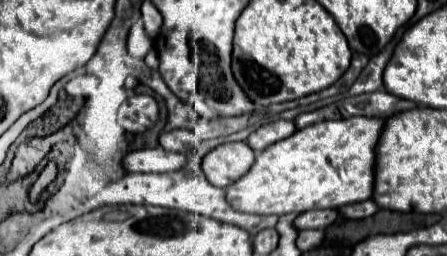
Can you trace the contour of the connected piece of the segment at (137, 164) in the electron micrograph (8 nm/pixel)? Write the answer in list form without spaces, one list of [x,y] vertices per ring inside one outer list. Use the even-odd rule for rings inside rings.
[[[161,146],[157,148],[145,148],[145,150],[135,150],[129,152],[123,158],[123,166],[127,172],[175,172],[185,166],[189,158],[187,154],[177,154],[177,152],[167,152]]]

